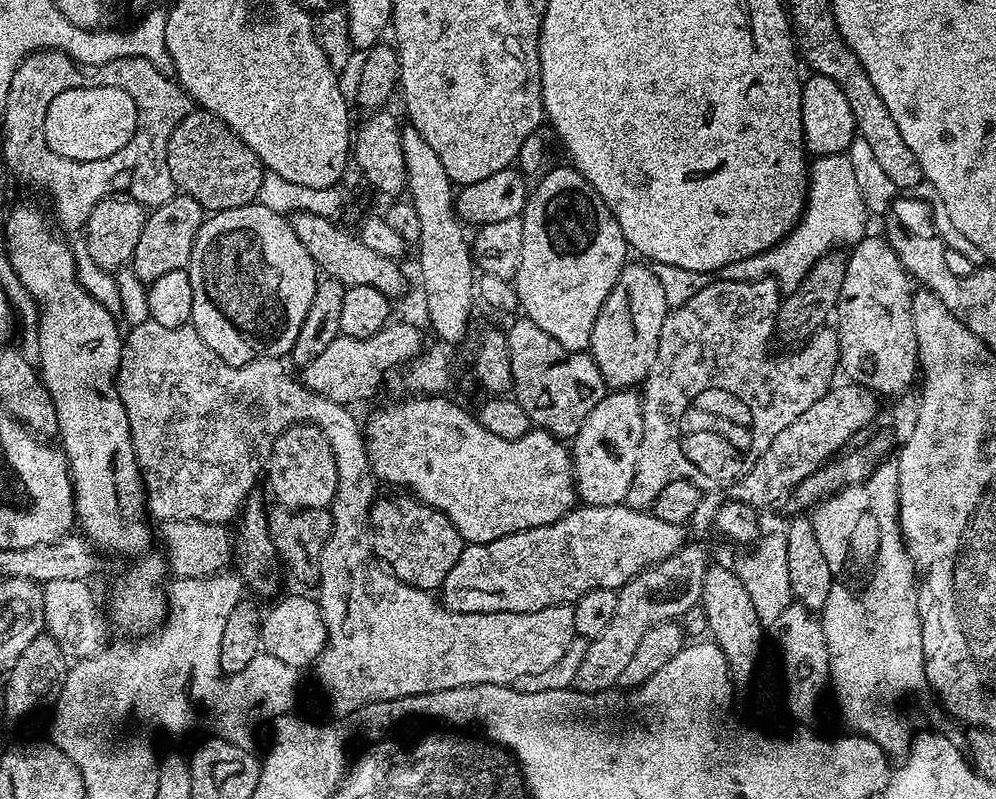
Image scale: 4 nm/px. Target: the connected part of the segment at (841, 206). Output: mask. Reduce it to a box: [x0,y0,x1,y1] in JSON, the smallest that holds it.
[739,154,870,293]

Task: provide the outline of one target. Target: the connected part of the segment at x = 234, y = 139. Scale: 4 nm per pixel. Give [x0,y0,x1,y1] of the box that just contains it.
[168,110,266,214]

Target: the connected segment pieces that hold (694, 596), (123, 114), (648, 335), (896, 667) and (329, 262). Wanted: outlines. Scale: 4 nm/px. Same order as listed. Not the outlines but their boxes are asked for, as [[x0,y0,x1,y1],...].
[[572,542,710,692],[41,87,137,161],[588,263,670,390],[810,462,925,720],[290,212,408,298]]

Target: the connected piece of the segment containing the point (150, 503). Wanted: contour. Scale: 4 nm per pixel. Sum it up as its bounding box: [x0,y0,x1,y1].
[116,318,577,718]

